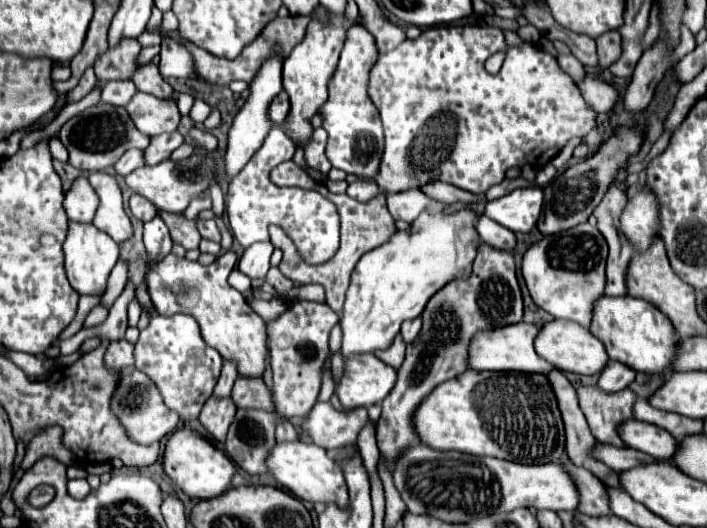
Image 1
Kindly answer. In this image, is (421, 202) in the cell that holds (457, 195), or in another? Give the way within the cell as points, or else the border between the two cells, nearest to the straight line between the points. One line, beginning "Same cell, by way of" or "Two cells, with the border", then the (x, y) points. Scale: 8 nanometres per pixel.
Two cells, with the border (422, 189), (422, 192), (424, 192), (424, 194), (427, 194), (430, 198), (439, 200), (443, 203), (447, 203), (448, 205)

